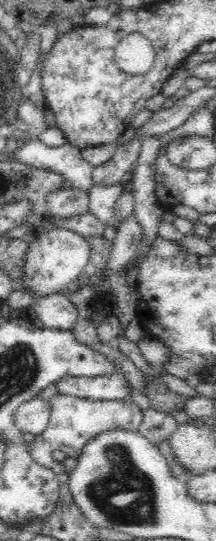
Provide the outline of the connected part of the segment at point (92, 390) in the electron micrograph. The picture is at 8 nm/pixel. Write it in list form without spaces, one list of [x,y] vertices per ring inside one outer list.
[[[118,372],[97,377],[62,376],[55,382],[56,393],[94,400],[129,400],[128,382]]]

